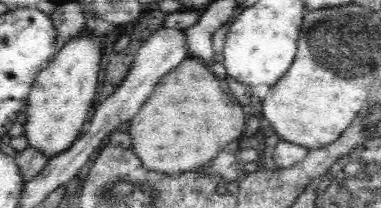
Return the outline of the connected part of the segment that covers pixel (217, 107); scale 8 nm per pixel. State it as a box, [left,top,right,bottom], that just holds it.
[129,57,247,174]

